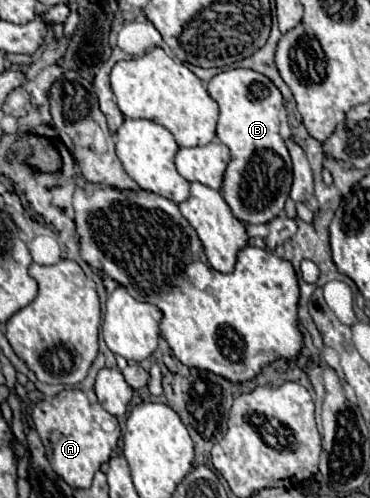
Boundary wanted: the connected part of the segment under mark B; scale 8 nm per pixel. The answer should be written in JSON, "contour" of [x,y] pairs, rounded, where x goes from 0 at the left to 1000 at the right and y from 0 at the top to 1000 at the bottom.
{"contour":[[[684,139],[597,143],[565,163],[559,183],[592,207],[592,219],[597,219],[592,247],[586,247],[586,275],[597,287],[608,287],[624,299],[624,323],[614,331],[608,359],[603,359],[603,396],[646,444],[673,444],[689,452],[722,448],[765,424],[770,400],[781,396],[781,384],[786,384],[786,359],[792,359],[786,315],[765,275],[754,271],[754,227],[765,219],[759,183],[738,171],[732,159],[722,159],[716,151]]]}

